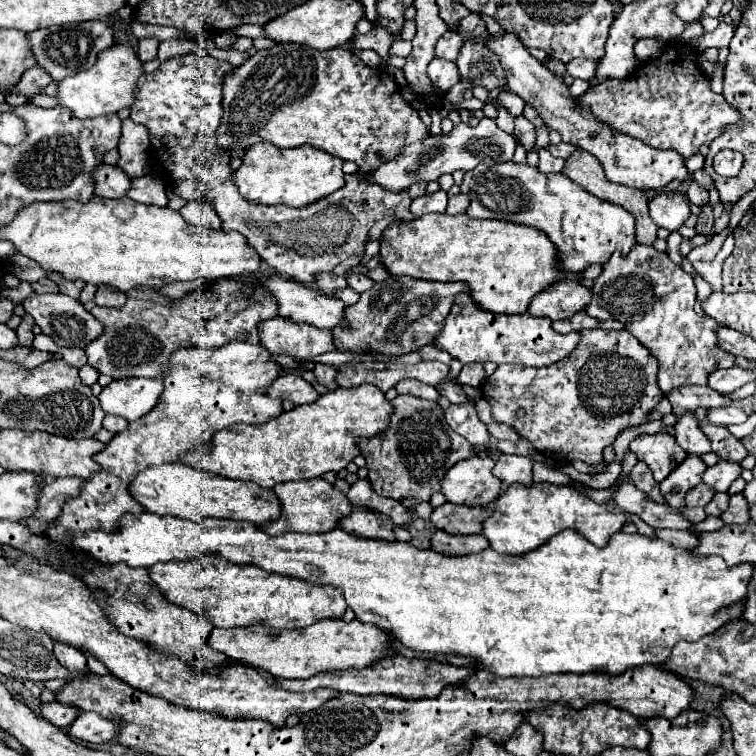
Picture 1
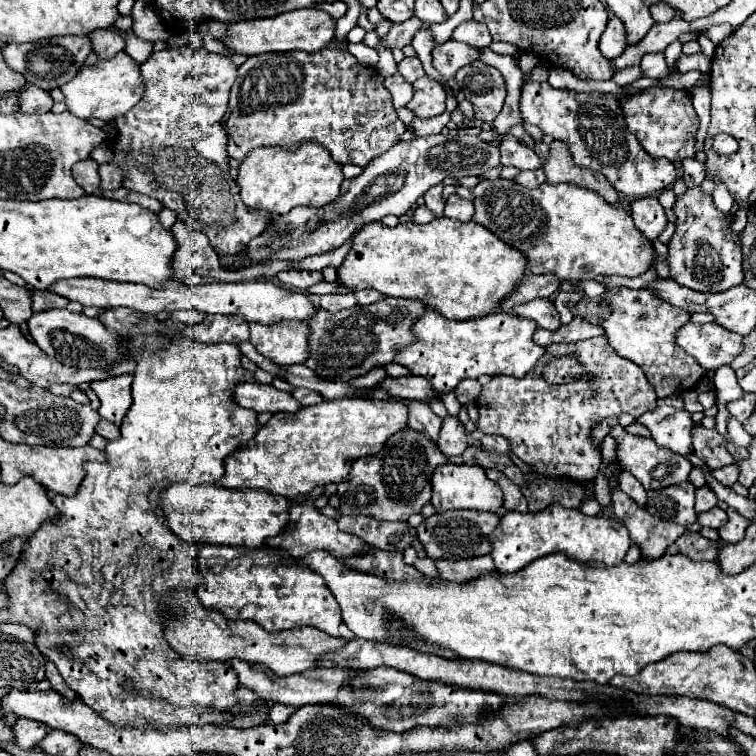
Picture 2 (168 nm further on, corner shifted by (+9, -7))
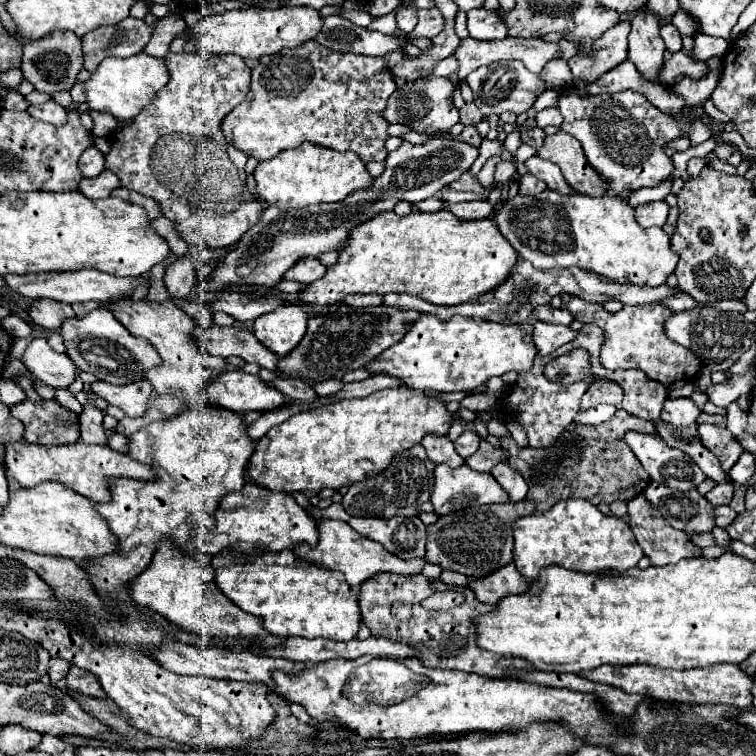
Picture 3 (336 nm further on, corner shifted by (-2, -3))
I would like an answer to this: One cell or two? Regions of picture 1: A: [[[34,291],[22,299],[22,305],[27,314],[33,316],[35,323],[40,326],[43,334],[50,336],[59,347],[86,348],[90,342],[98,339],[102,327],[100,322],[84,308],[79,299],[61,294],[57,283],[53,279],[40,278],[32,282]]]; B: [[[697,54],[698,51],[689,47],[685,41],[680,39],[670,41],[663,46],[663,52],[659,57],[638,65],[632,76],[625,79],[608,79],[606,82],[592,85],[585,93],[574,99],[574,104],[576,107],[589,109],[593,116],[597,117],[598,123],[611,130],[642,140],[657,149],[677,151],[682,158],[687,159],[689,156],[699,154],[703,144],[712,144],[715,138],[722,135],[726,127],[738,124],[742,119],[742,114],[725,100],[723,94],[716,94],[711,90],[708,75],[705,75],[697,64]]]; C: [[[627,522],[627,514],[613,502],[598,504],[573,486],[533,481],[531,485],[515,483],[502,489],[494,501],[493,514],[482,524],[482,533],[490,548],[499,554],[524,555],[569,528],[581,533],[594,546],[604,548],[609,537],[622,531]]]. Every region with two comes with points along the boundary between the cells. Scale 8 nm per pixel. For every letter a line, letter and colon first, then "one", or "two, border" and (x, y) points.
A: two, border (34, 292), (47, 293), (59, 293)
B: one
C: one

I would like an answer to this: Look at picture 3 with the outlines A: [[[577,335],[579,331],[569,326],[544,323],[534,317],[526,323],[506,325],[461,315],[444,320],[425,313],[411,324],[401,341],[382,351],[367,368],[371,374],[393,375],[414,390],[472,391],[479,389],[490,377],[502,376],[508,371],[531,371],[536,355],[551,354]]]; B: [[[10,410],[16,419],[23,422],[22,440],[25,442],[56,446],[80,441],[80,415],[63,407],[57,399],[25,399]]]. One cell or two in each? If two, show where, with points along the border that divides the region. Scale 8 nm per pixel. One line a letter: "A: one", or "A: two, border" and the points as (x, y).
A: two, border (529, 321), (532, 340), (538, 354)
B: one

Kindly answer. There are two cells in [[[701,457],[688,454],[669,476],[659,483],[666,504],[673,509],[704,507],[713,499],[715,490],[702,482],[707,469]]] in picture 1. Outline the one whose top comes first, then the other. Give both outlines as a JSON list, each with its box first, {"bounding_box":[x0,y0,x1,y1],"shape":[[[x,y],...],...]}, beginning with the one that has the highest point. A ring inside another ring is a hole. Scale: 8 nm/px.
[{"bounding_box":[659,454,707,510],"shape":[[[688,454],[685,461],[676,466],[669,476],[659,483],[666,504],[676,510],[686,507],[685,493],[702,482],[703,473],[707,468],[701,457]]]},{"bounding_box":[684,482,715,508],"shape":[[[700,482],[697,487],[690,488],[687,493],[685,493],[684,502],[689,508],[694,507],[704,507],[709,501],[713,499],[715,490],[707,486],[703,482]]]}]

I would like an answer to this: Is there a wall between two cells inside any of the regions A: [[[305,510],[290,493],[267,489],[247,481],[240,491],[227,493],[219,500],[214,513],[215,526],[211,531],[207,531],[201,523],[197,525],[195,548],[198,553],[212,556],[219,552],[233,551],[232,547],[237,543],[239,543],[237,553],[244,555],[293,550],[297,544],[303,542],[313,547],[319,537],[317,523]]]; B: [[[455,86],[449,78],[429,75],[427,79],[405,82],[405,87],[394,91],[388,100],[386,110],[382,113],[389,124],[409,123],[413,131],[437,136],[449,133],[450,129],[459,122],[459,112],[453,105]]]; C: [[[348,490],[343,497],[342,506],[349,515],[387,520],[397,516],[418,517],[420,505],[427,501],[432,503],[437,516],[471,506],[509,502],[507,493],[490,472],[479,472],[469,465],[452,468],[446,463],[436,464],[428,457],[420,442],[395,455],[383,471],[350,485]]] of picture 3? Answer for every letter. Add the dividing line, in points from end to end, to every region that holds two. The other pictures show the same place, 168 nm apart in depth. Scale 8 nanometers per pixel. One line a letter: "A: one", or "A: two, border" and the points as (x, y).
A: one
B: one
C: two, border (436, 464), (433, 471), (434, 483), (429, 497), (430, 500)

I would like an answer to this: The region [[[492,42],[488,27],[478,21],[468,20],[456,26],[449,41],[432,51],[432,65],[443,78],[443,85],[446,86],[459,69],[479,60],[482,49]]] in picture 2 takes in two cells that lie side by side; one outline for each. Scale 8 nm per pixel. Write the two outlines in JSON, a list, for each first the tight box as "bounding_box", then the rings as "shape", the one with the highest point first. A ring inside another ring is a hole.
[{"bounding_box":[451,20,493,49],"shape":[[[475,20],[460,23],[460,25],[455,27],[451,38],[454,41],[459,41],[459,43],[466,43],[467,45],[481,49],[489,47],[493,42],[488,27]]]},{"bounding_box":[432,38,481,86],"shape":[[[450,38],[446,43],[433,48],[432,65],[440,73],[441,78],[443,78],[443,85],[446,86],[448,80],[455,77],[459,69],[479,60],[481,52],[481,48],[459,43],[459,41]]]}]

